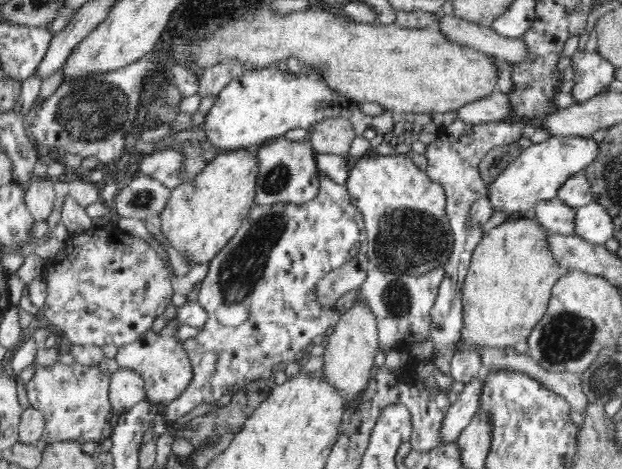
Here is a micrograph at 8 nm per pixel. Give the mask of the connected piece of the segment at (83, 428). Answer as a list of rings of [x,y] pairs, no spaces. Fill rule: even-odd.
[[[56,362],[51,366],[37,366],[35,375],[25,385],[30,406],[44,415],[42,439],[47,444],[68,441],[99,443],[105,423],[113,413],[109,401],[109,373],[102,373],[97,366]]]

